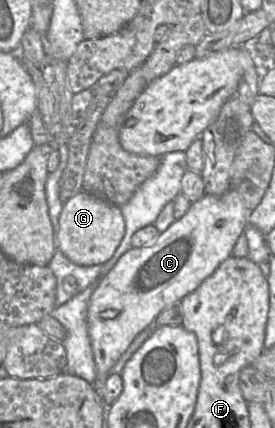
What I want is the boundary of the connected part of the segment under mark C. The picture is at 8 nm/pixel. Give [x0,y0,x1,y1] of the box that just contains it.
[88,189,249,398]

